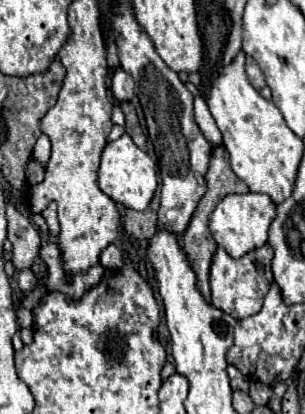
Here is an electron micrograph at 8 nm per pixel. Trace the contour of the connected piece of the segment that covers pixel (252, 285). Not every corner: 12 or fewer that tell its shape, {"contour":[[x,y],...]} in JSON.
{"contour":[[221,246],[211,302],[241,320],[257,314],[273,284],[273,248],[243,258]]}

